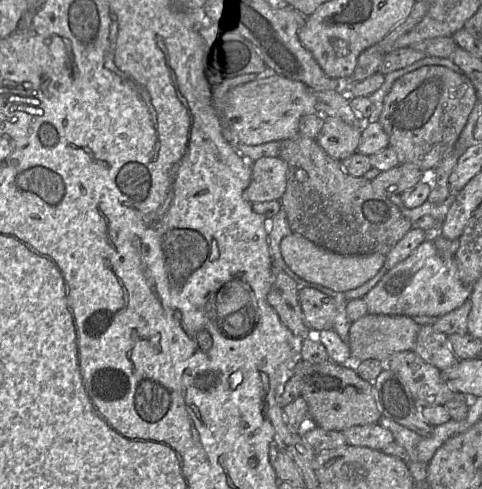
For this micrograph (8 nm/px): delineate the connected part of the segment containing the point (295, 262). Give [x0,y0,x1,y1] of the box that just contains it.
[280,233,385,292]

